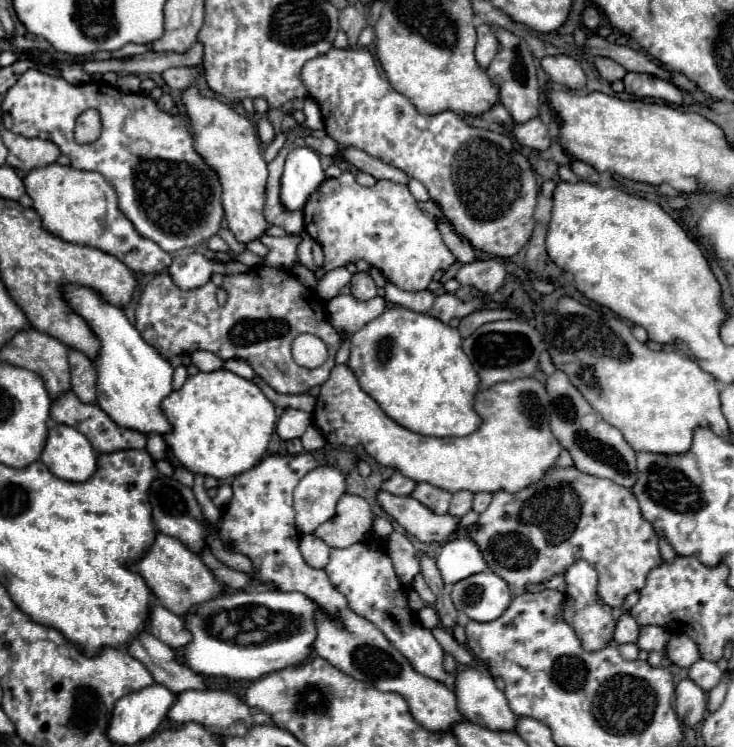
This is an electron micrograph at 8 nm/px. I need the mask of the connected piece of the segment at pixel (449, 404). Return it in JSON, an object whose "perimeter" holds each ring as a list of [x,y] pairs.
{"perimeter":[[[388,307],[380,317],[356,331],[350,341],[352,349],[348,365],[356,373],[360,387],[376,399],[382,411],[398,425],[430,437],[466,437],[484,423],[474,409],[474,401],[480,391],[480,377],[472,369],[468,355],[462,351],[462,337],[456,327],[450,327],[426,313]]]}

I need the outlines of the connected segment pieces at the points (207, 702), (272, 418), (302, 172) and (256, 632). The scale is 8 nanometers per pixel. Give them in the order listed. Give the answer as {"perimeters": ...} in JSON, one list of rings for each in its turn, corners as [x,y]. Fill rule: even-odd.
{"perimeters":[[[[182,691],[174,697],[172,707],[166,713],[166,719],[172,725],[182,725],[188,721],[196,721],[206,725],[212,731],[226,731],[230,725],[236,725],[238,721],[246,723],[246,727],[254,727],[254,725],[274,725],[274,721],[260,709],[250,707],[242,697],[230,693],[230,691]]],[[[226,369],[210,371],[210,373],[196,373],[194,377],[188,377],[188,381],[182,385],[182,389],[172,391],[162,401],[162,413],[172,423],[172,433],[164,435],[164,441],[174,451],[176,459],[192,473],[198,475],[210,475],[216,479],[228,479],[236,477],[256,463],[262,461],[268,443],[272,439],[274,427],[276,427],[276,407],[272,401],[266,399],[266,395],[248,379],[238,377],[236,373],[230,373]]],[[[294,147],[284,163],[282,173],[282,205],[286,209],[302,209],[308,197],[322,185],[326,179],[320,157],[310,147]]],[[[236,591],[232,595],[222,595],[204,605],[198,605],[184,617],[186,627],[192,633],[192,643],[178,649],[178,657],[200,675],[222,675],[232,679],[260,679],[272,671],[286,667],[302,667],[312,651],[318,635],[316,629],[316,611],[318,603],[302,593],[284,593],[284,591]]]]}

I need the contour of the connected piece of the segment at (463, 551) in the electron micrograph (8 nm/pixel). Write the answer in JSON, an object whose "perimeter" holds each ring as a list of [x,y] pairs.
{"perimeter":[[[464,537],[442,543],[440,555],[436,557],[436,565],[446,585],[454,585],[474,573],[486,571],[480,549],[476,549],[474,541],[464,539]]]}

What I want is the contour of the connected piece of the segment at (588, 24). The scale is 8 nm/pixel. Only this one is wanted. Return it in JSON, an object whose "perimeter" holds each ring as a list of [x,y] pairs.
{"perimeter":[[[596,7],[584,9],[584,13],[582,13],[582,25],[584,25],[586,29],[590,29],[590,31],[598,29],[600,21],[602,21],[602,15],[600,15],[600,11],[598,11]]]}

